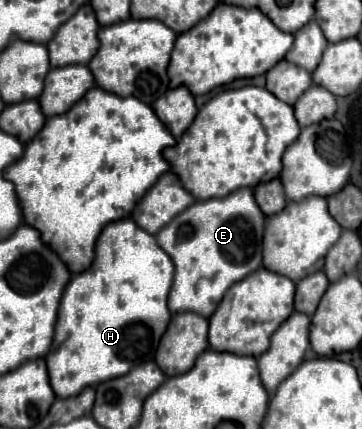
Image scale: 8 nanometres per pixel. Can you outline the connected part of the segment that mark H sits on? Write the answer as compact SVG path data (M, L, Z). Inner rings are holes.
M121 219L121 221L115 221L111 225L107 225L103 229L103 233L99 235L99 241L95 245L95 261L93 265L83 271L83 273L77 273L69 285L65 287L63 295L61 297L61 307L59 307L59 317L57 317L57 325L55 325L55 339L53 339L53 345L47 353L47 369L49 369L49 381L51 381L51 387L55 389L55 395L57 397L73 397L77 395L81 389L85 387L91 387L91 385L97 385L97 383L103 383L103 381L109 381L111 377L121 377L125 375L131 367L139 365L139 363L145 363L145 361L151 361L155 357L155 351L157 351L157 345L159 345L159 339L161 335L165 333L167 325L169 325L169 319L171 319L171 313L167 309L167 295L169 295L169 289L171 289L171 281L173 281L173 261L171 257L157 245L155 237L143 229L139 229L139 225L135 225L133 219Z

